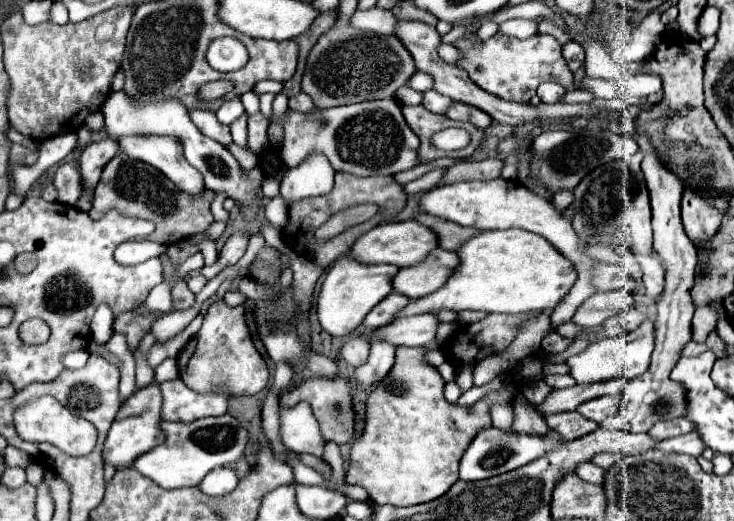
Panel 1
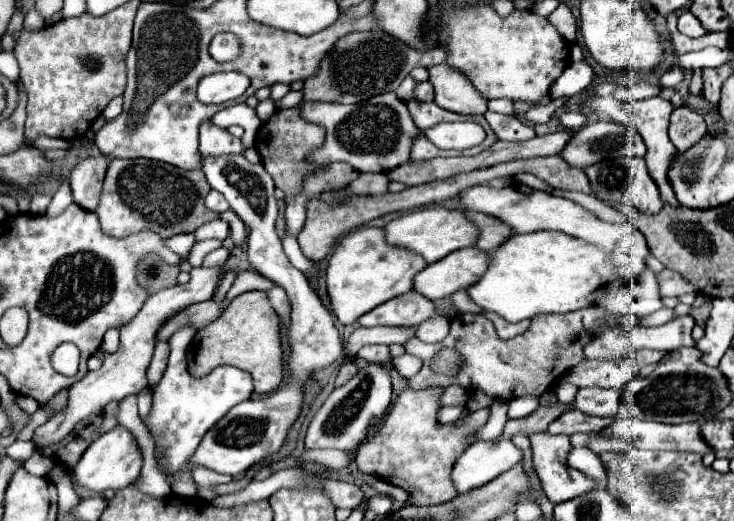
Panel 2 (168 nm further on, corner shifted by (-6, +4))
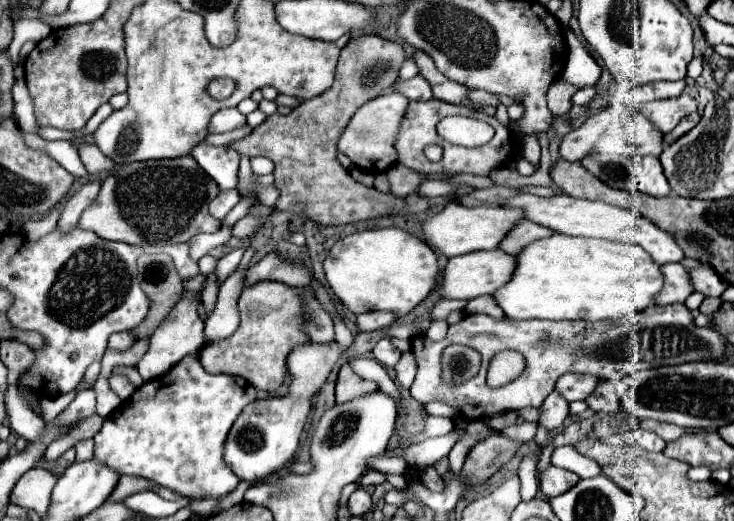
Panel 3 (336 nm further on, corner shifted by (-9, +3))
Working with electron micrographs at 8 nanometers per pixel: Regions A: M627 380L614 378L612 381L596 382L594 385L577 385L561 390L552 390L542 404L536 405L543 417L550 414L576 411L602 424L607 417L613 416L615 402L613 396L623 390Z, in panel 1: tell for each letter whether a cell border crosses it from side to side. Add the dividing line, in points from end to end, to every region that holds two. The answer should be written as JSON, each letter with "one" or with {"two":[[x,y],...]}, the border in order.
{"A":{"two":[[604,396],[599,395],[587,399],[576,410]]}}

